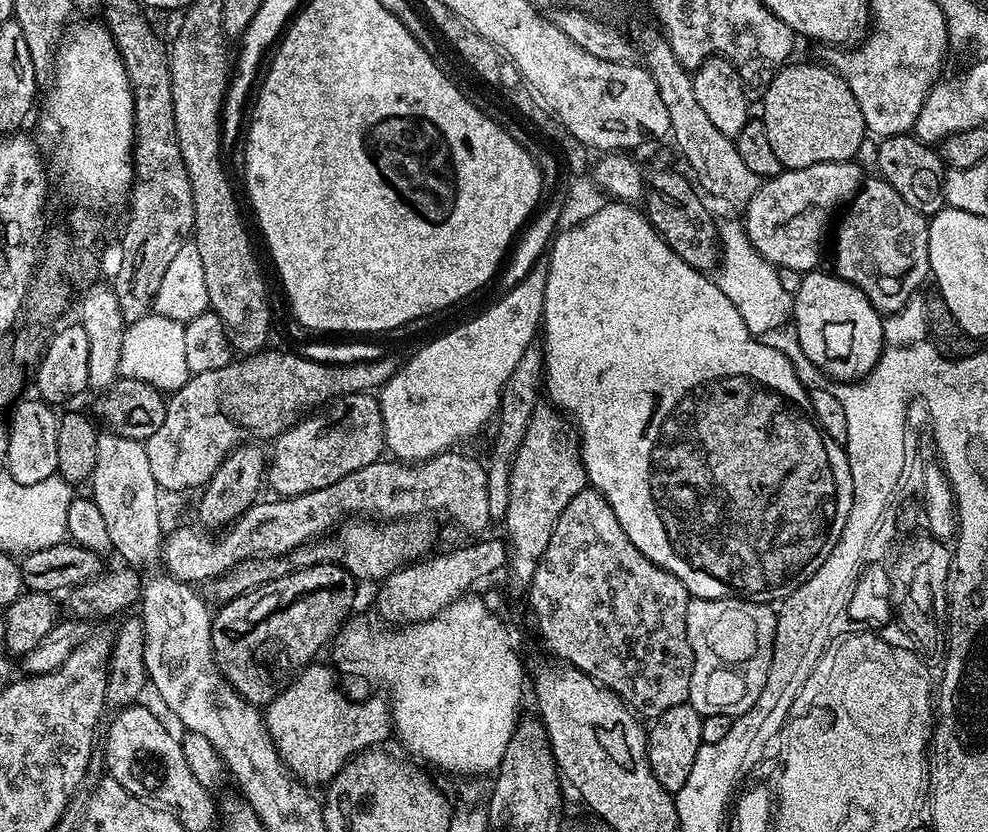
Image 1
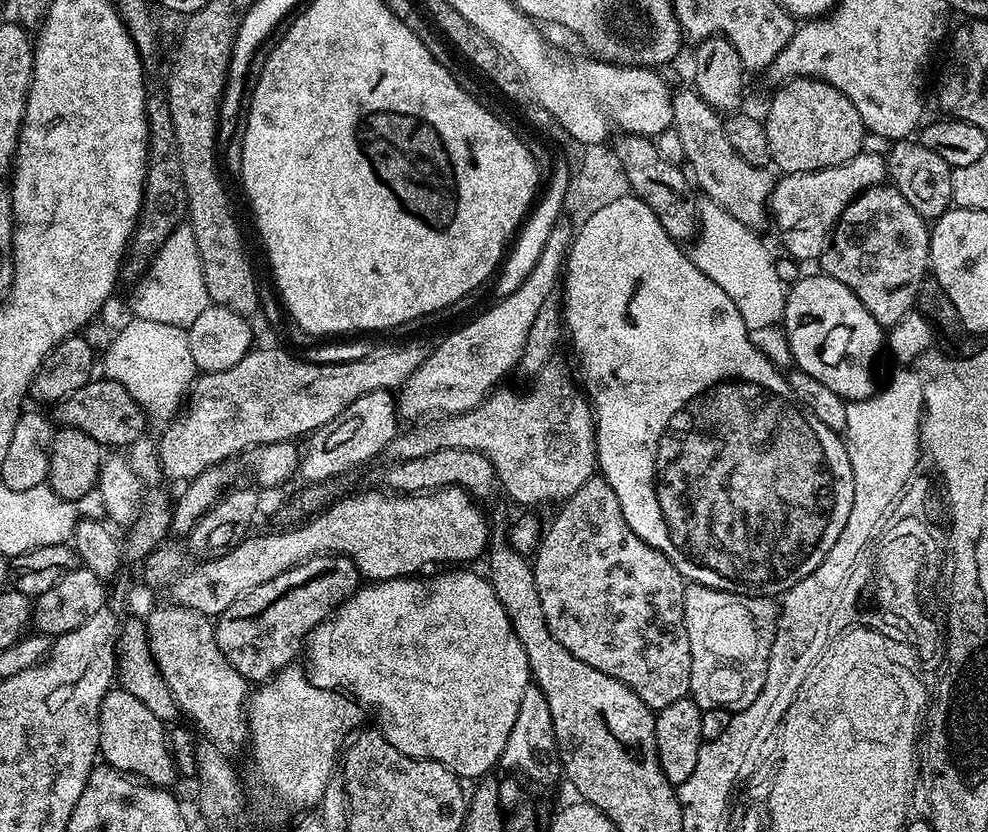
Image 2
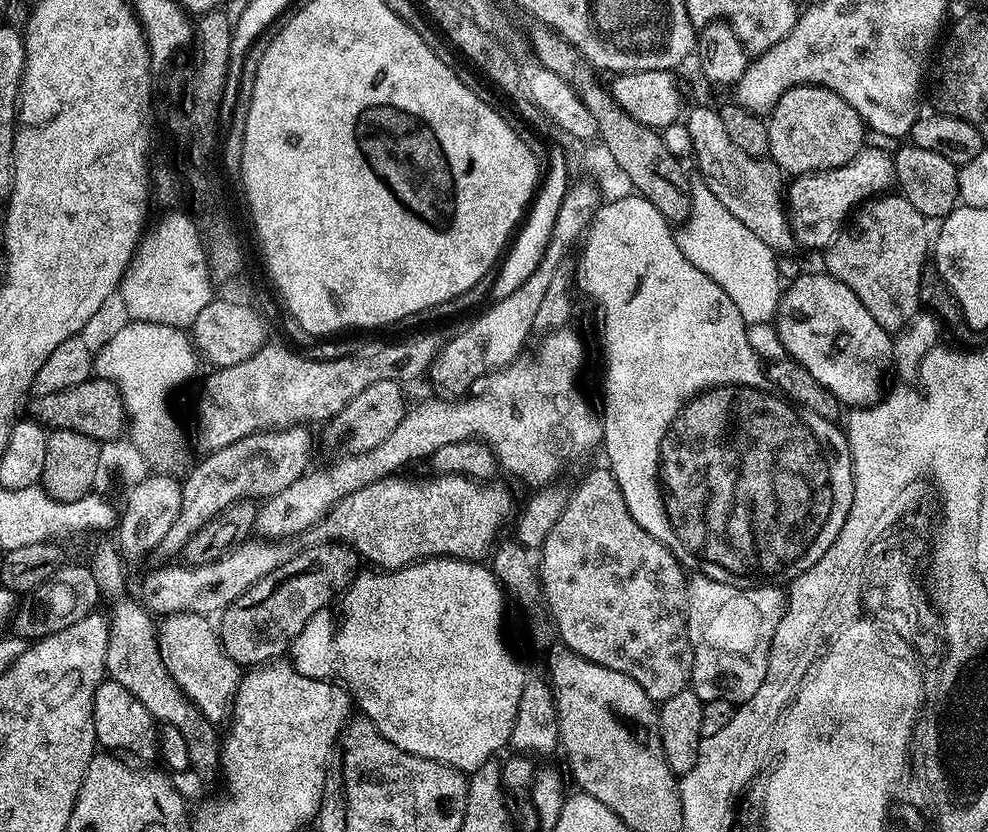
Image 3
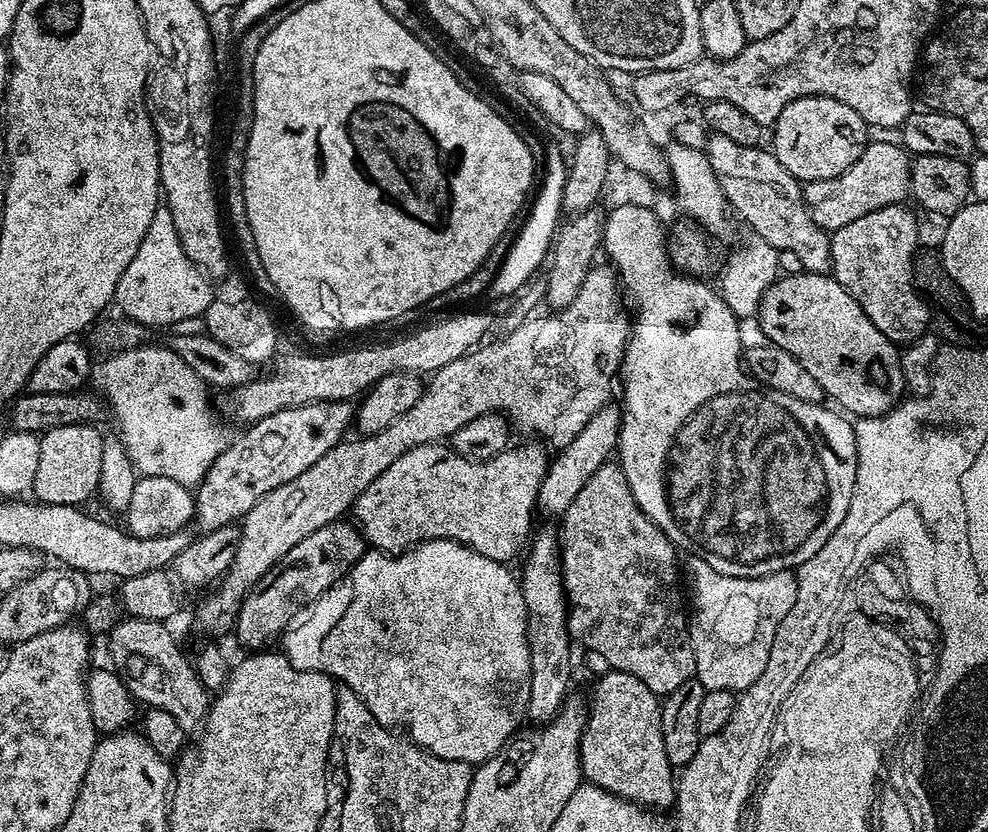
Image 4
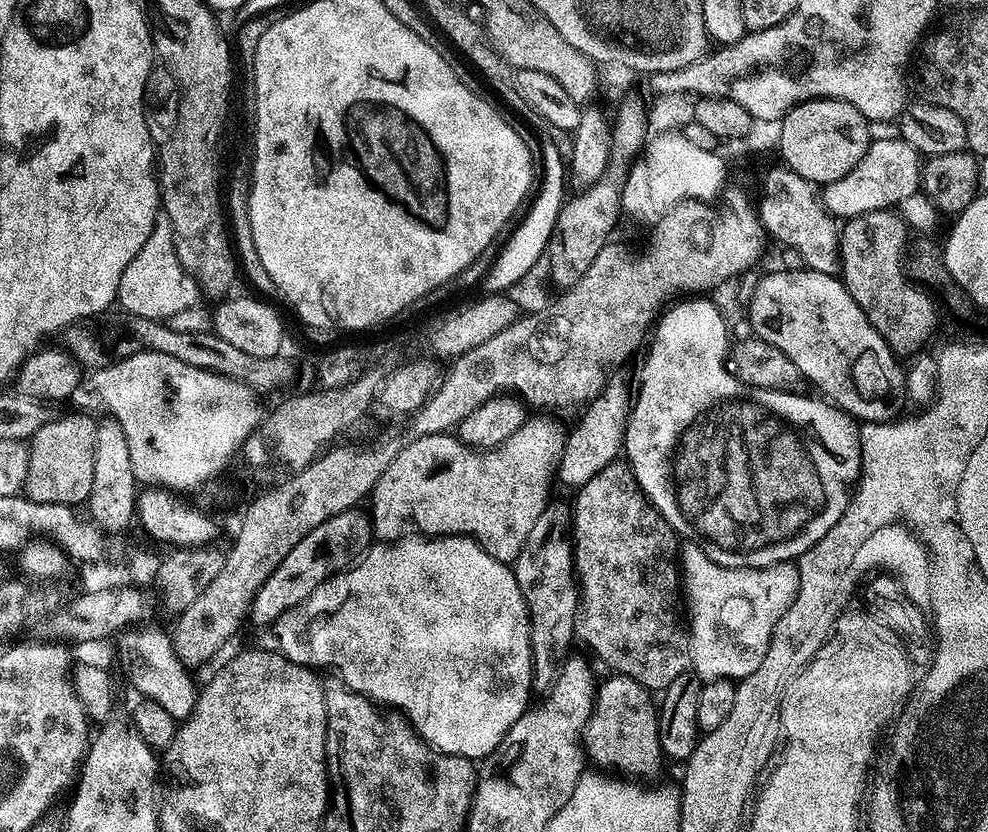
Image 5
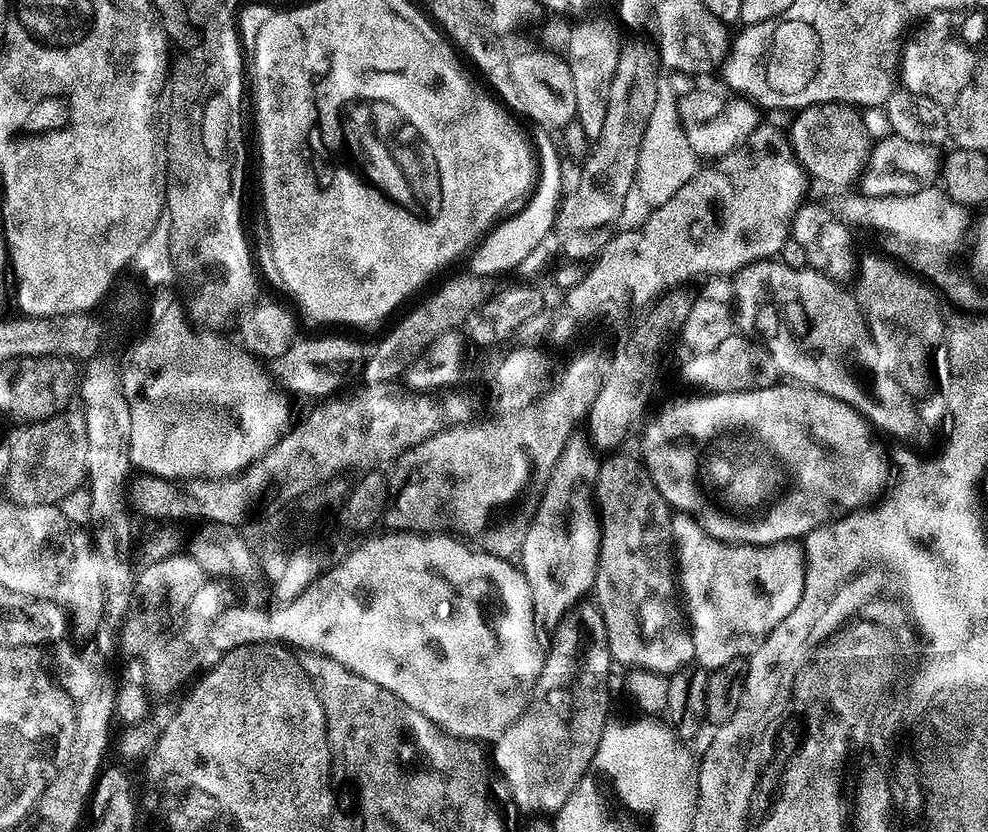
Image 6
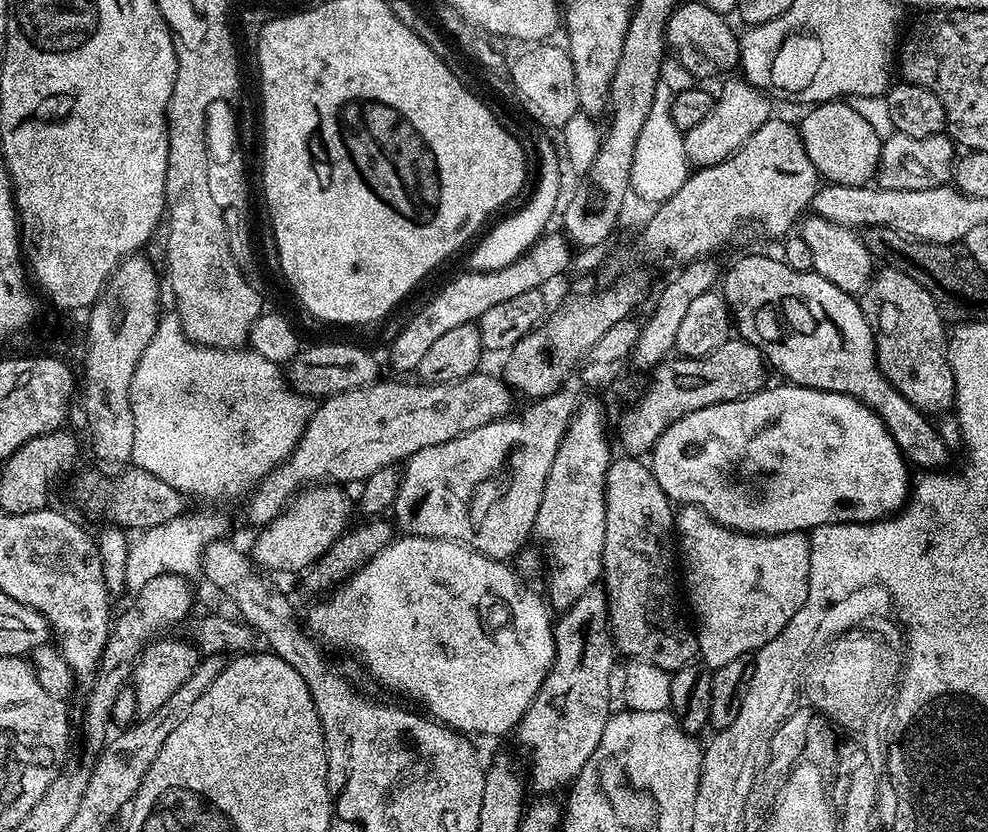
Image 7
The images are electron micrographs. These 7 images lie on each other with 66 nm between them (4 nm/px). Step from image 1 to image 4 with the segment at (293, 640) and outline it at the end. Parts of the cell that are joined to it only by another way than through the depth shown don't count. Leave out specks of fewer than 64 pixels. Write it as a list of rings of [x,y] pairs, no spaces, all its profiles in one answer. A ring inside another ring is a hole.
[[[344,518],[335,520],[333,524],[322,526],[322,530],[314,530],[314,534],[310,534],[310,538],[302,538],[302,542],[298,542],[298,546],[294,546],[294,550],[290,550],[290,554],[281,558],[271,575],[261,580],[258,587],[244,597],[244,601],[240,603],[240,610],[236,613],[234,625],[234,637],[236,636],[237,642],[242,647],[248,648],[244,650],[263,649],[267,645],[264,643],[271,636],[279,637],[295,621],[296,615],[303,608],[314,603],[326,590],[330,590],[330,586],[334,586],[340,581],[364,557],[366,551],[364,535],[360,533],[360,529],[355,523],[347,524],[346,521],[347,519]]]

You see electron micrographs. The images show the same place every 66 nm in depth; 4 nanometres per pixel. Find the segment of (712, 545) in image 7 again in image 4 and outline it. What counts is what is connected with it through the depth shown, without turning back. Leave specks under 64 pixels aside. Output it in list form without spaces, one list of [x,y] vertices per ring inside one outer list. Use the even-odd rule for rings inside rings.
[[[692,560],[688,568],[692,571],[690,635],[696,659],[695,679],[706,690],[727,690],[737,694],[744,692],[759,678],[762,670],[766,670],[774,634],[798,598],[796,573],[792,570],[777,570],[755,576],[727,576],[720,572],[719,567],[711,568],[704,560]]]

